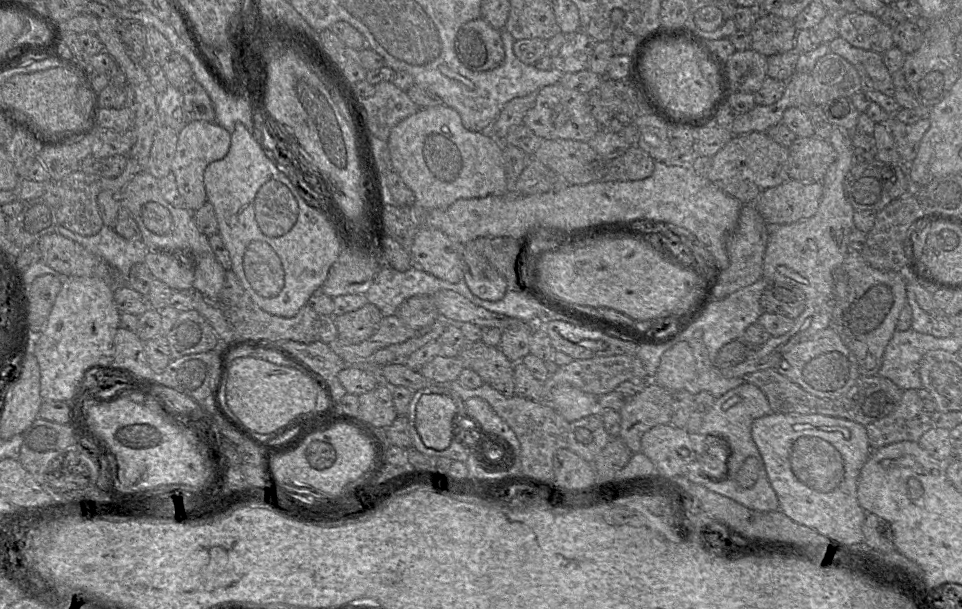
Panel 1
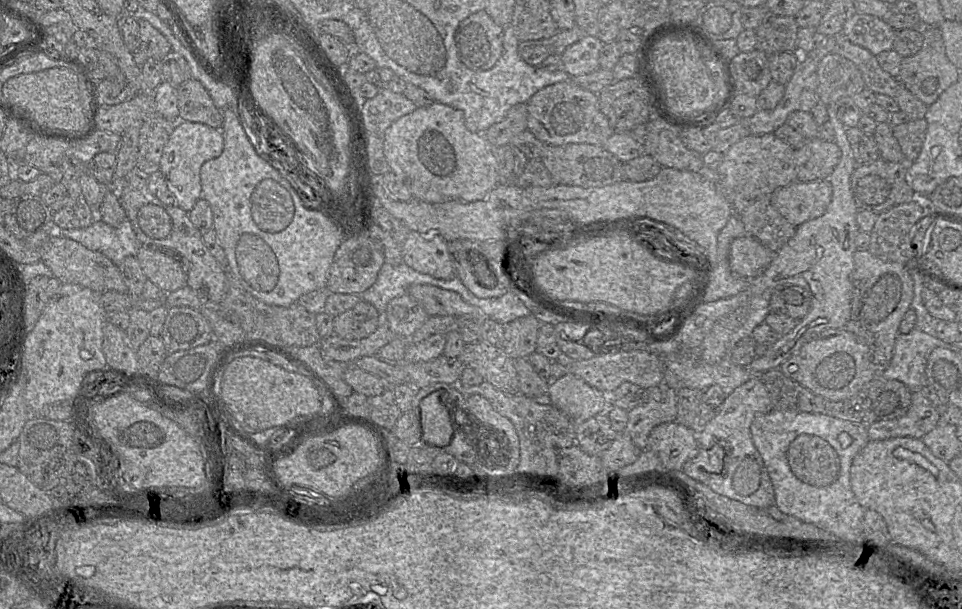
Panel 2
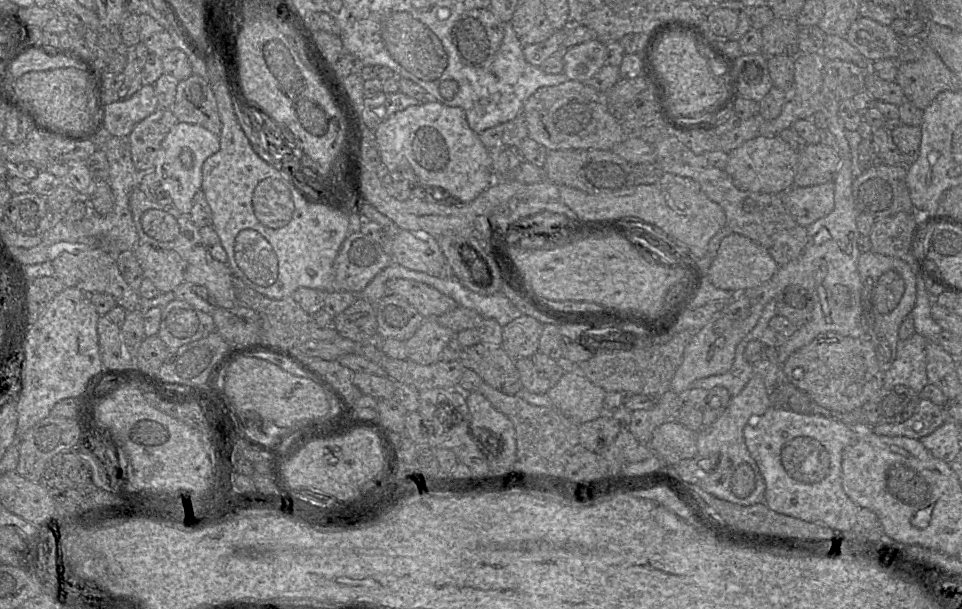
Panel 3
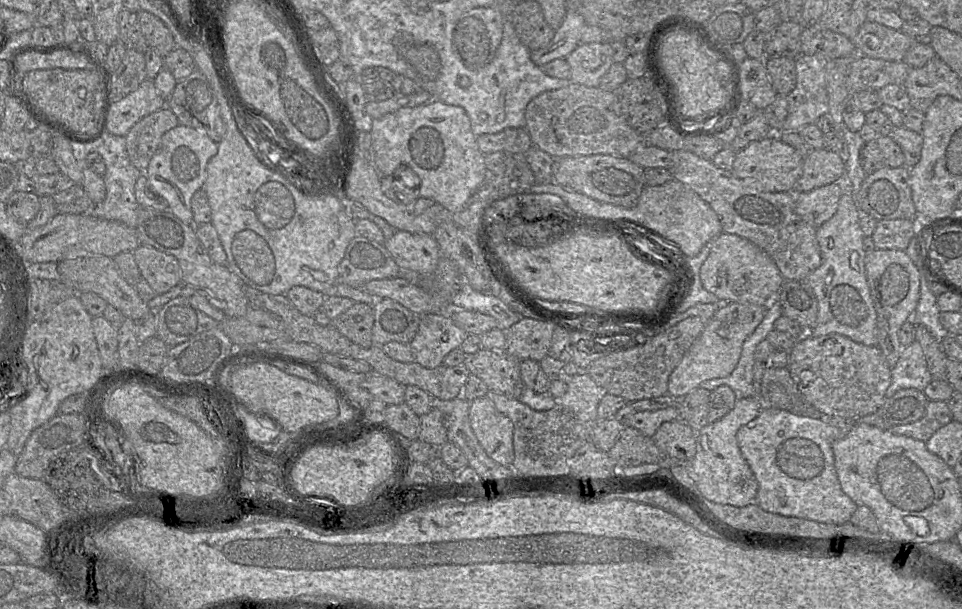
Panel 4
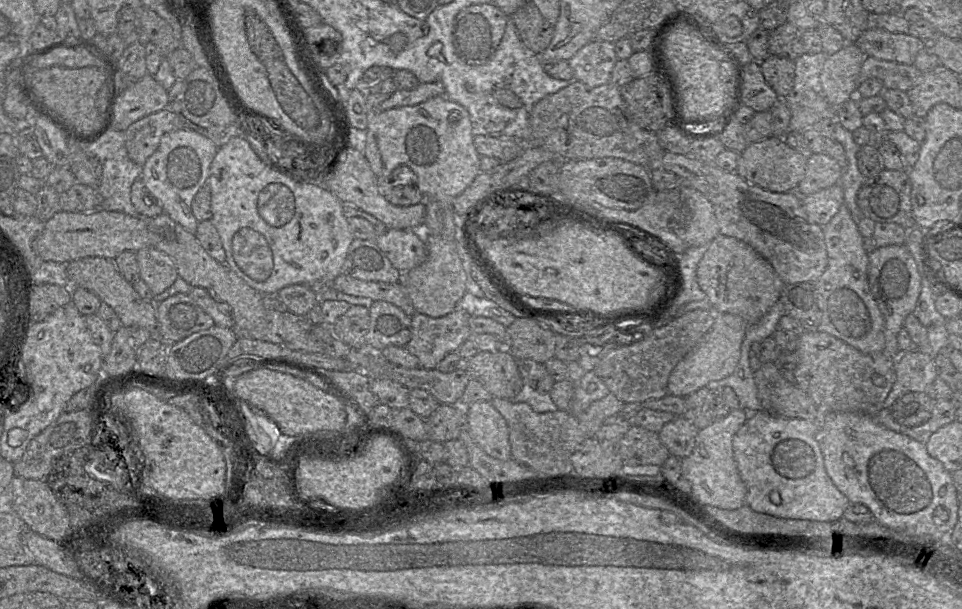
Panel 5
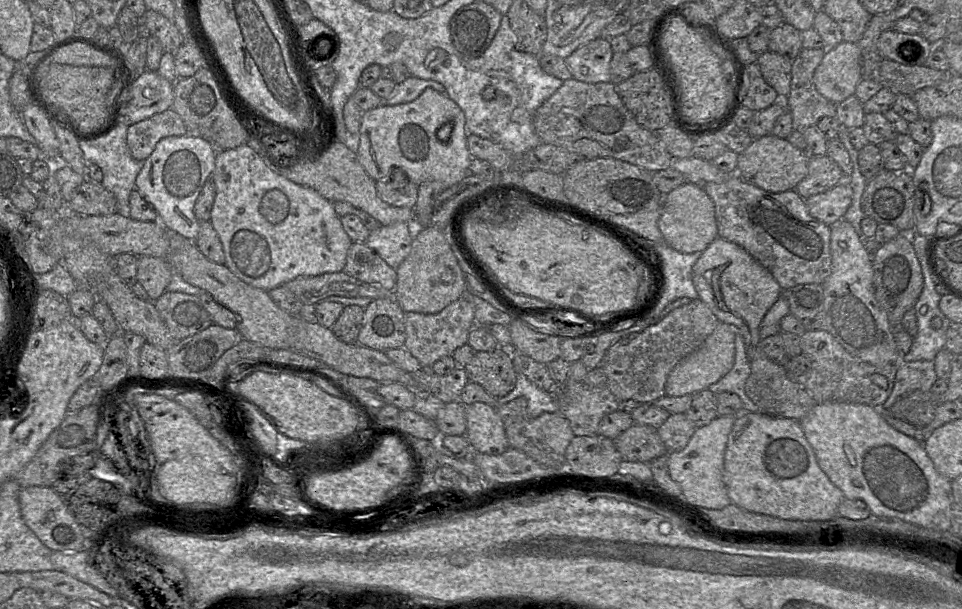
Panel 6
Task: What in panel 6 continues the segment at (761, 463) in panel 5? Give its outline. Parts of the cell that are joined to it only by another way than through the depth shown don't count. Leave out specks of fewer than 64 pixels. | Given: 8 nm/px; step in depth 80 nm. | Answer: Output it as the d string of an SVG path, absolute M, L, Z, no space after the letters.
M759 412L737 416L726 445L723 482L732 504L786 520L829 520L845 499L819 467L800 421Z

